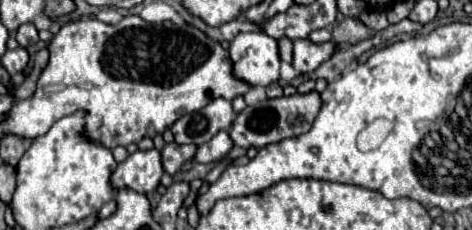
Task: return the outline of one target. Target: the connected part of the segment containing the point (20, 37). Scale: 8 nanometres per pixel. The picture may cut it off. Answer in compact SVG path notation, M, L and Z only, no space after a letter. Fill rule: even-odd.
M25 23L17 29L17 41L21 47L29 47L29 45L35 45L39 41L37 37L37 29L33 23Z

